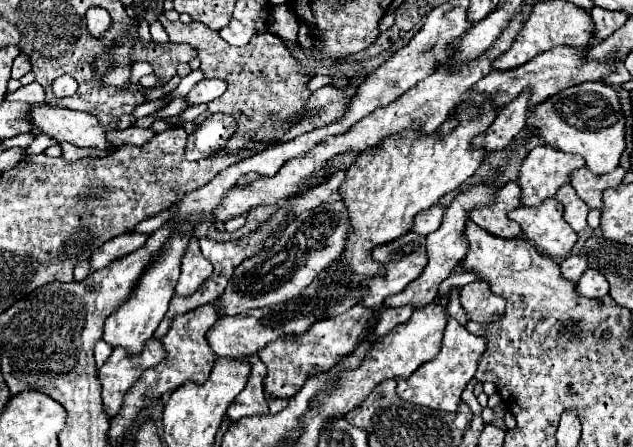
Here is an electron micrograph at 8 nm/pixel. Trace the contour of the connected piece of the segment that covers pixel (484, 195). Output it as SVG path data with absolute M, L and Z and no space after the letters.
M480 184L480 186L474 186L474 188L470 188L470 190L460 192L460 194L454 198L454 202L450 204L450 208L444 212L444 218L442 218L440 228L438 228L436 232L432 232L432 234L426 236L426 252L428 252L428 264L426 264L426 268L422 270L422 274L418 276L418 280L410 282L400 294L386 298L386 302L382 304L384 308L398 308L398 306L422 308L422 306L428 306L430 302L434 302L436 290L438 290L440 282L442 282L444 278L448 278L448 274L452 272L452 268L458 266L458 262L466 256L468 244L466 244L466 240L464 240L464 224L466 224L466 218L470 216L470 210L472 210L474 206L490 204L492 198L494 198L494 192L496 192L496 188L492 188L490 184Z

